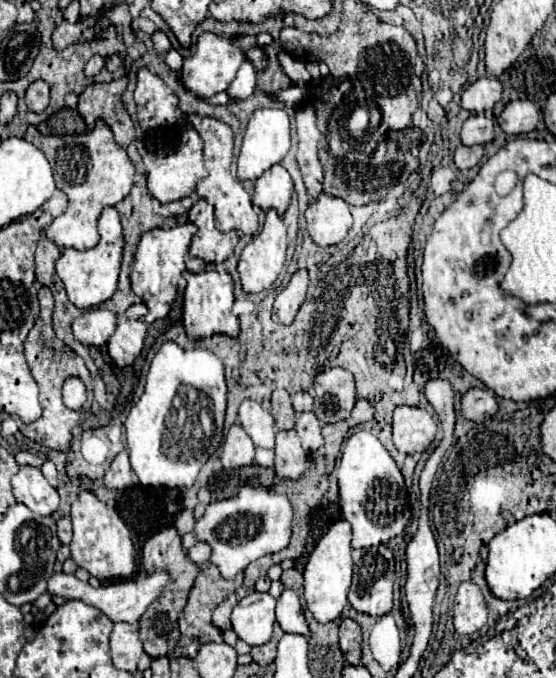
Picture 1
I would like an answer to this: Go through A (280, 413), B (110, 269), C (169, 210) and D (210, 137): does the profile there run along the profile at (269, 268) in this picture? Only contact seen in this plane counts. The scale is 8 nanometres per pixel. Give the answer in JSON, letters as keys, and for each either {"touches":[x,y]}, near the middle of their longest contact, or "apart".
{"A":"apart","B":"apart","C":"apart","D":{"touches":[258,228]}}

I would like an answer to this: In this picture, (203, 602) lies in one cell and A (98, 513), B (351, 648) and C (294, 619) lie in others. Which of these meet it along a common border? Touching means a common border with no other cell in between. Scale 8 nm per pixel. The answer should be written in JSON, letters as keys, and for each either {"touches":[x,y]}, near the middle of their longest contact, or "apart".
{"A":"apart","B":"apart","C":"apart"}

